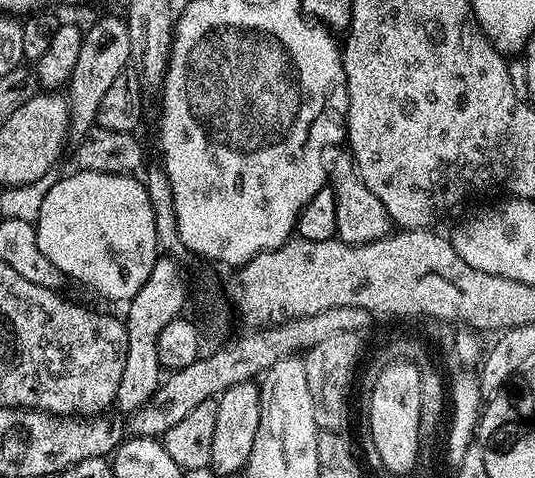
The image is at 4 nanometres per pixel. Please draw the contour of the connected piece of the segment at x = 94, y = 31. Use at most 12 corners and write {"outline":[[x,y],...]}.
{"outline":[[123,16],[84,29],[66,87],[70,133],[85,137],[98,103],[129,68]]}

